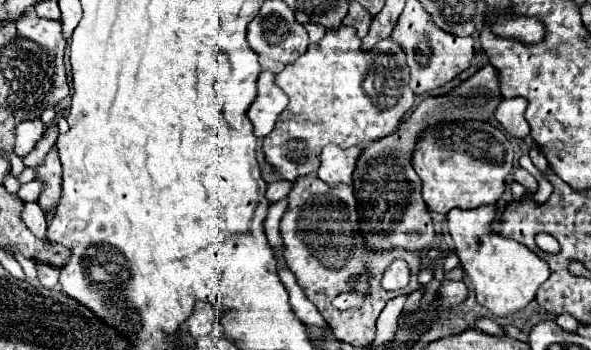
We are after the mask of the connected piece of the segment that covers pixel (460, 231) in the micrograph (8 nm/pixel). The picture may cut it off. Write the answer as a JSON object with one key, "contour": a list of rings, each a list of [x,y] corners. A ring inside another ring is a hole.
{"contour":[[[495,205],[479,209],[451,209],[447,213],[449,233],[455,241],[455,251],[459,255],[461,267],[469,275],[477,303],[487,307],[495,317],[509,317],[525,309],[533,299],[541,283],[549,277],[549,265],[535,251],[525,245],[503,239],[491,231],[495,219]]]}

